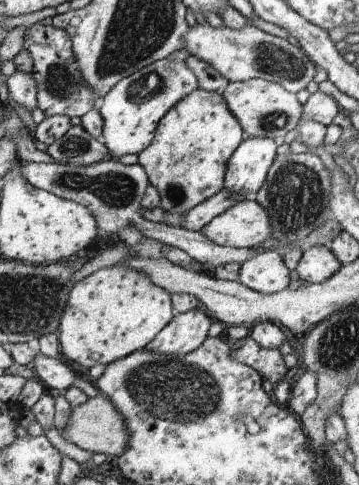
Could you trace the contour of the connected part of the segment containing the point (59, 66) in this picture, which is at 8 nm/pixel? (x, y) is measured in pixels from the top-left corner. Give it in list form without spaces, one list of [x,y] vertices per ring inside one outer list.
[[[38,22],[25,31],[21,37],[22,50],[33,60],[33,77],[36,81],[37,107],[46,118],[67,116],[82,118],[95,108],[97,97],[91,87],[86,84],[83,73],[78,68],[72,41],[66,31],[53,27],[52,23]]]

